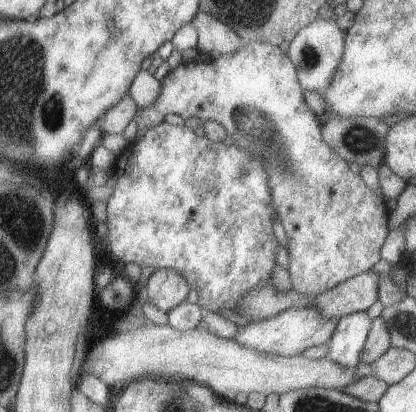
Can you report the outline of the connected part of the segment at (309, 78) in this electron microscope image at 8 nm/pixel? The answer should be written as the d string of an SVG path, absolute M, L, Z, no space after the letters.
M318 18L315 22L302 28L289 44L289 58L297 71L302 89L323 92L330 85L337 67L340 65L344 50L346 31L340 30L336 20Z

